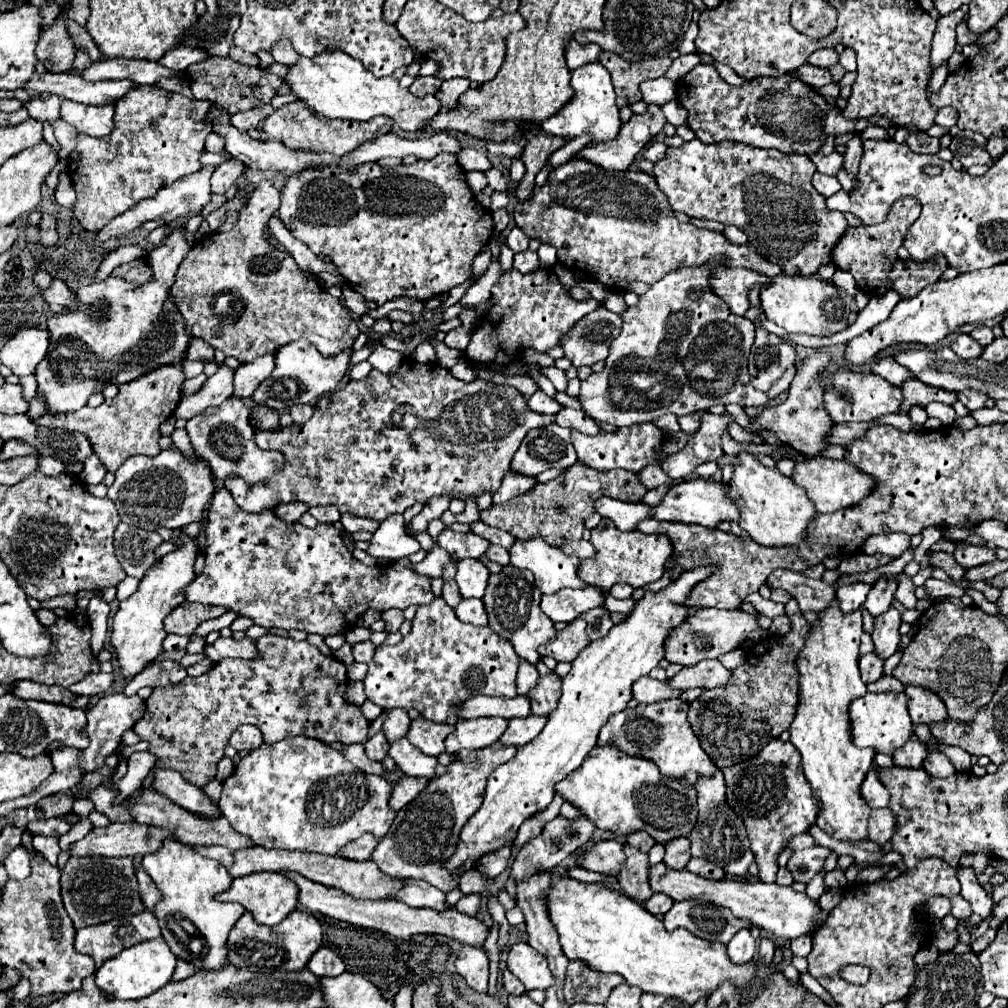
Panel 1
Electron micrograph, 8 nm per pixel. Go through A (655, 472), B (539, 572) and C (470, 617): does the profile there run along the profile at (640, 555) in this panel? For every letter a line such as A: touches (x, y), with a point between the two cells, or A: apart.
A: apart
B: touches (578, 574)
C: apart

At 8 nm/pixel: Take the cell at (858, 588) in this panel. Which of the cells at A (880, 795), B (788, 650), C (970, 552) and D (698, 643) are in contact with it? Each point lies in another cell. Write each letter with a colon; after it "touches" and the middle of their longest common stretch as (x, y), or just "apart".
A: apart
B: apart
C: apart
D: apart

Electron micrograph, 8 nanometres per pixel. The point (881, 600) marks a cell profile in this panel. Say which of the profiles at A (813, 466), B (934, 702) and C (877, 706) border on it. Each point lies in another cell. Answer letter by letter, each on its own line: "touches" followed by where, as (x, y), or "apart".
A: apart
B: apart
C: apart

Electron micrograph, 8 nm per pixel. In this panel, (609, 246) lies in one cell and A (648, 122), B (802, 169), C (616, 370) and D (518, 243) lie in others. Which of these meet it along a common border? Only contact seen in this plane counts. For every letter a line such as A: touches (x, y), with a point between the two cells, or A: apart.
A: touches (599, 166)
B: touches (765, 257)
C: touches (682, 267)
D: touches (524, 232)

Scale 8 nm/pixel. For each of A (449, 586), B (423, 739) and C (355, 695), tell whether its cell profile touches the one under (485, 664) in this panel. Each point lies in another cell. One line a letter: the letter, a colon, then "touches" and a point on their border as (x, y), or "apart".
A: touches (447, 603)
B: touches (435, 721)
C: touches (364, 690)

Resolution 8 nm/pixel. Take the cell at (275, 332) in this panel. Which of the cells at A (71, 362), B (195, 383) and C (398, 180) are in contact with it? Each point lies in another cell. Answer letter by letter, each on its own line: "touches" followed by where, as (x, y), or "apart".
A: touches (177, 269)
B: apart
C: touches (279, 202)

